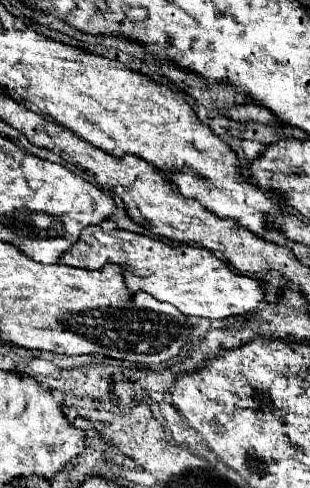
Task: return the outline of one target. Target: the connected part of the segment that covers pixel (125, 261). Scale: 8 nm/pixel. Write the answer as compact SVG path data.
M101 225L87 227L81 231L79 241L61 257L63 265L69 267L103 267L105 263L115 263L123 269L123 279L129 293L145 291L157 301L171 303L183 315L207 317L207 319L225 319L231 315L241 315L255 309L263 301L265 285L233 273L225 261L215 257L203 247L177 245L169 247L161 241L155 241L145 235L121 231L121 229L103 229Z

